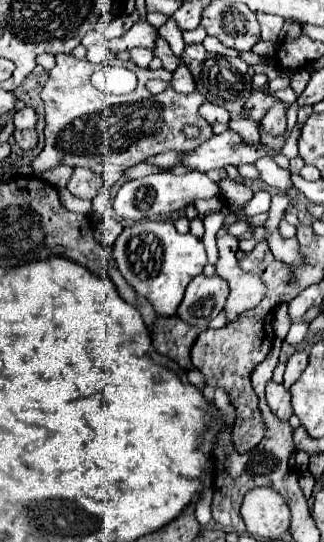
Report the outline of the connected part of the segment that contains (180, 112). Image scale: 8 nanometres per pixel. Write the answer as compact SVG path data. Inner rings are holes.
M59 53L57 65L49 71L49 79L41 91L45 103L47 127L45 127L45 147L33 159L33 171L45 173L57 165L85 167L101 175L105 185L115 185L129 167L143 163L145 159L165 153L165 151L191 151L201 143L213 137L211 125L199 115L199 107L205 103L201 93L177 93L167 87L159 95L151 95L145 89L149 79L171 81L171 73L161 69L143 69L131 61L125 61L125 67L137 75L137 87L129 95L103 93L93 87L91 75L101 67L93 65L87 59L75 59L73 55ZM185 125L195 125L201 129L197 139L189 139L183 133Z

